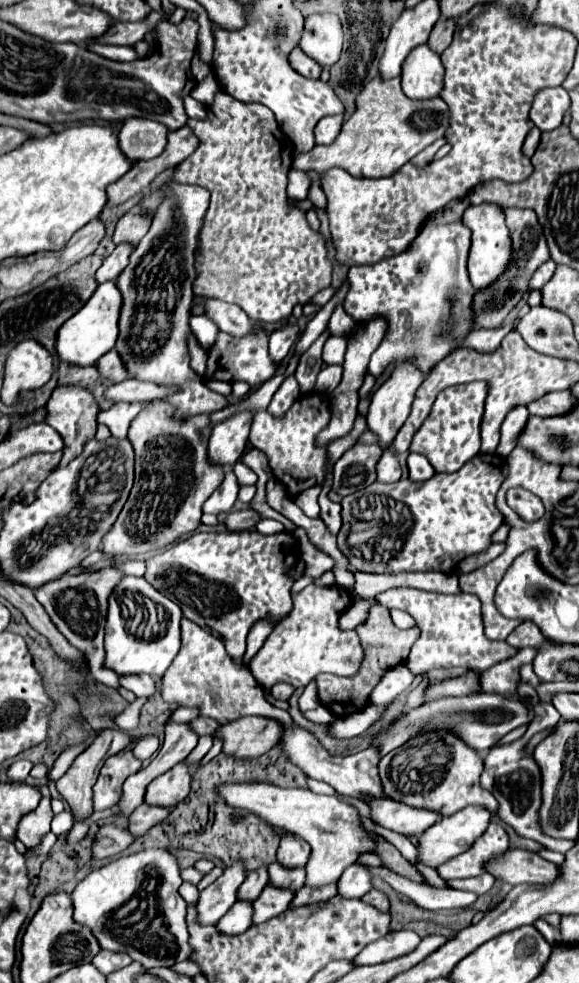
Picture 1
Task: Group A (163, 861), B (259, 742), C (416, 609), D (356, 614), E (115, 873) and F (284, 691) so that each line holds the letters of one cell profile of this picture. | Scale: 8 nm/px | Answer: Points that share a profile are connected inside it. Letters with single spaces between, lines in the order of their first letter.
A E
B
C
D
F

